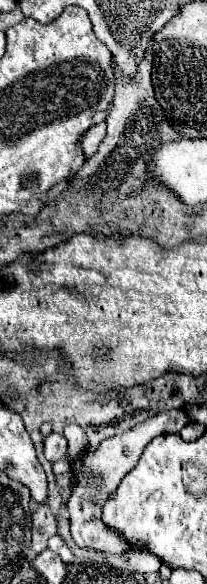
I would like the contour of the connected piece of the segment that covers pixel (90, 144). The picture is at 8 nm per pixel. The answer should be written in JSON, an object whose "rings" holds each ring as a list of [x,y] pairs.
{"rings":[[[105,122],[89,128],[89,130],[81,136],[81,140],[79,140],[81,152],[83,152],[87,158],[93,156],[95,150],[97,150],[97,146],[103,142],[103,138],[105,138]]]}

